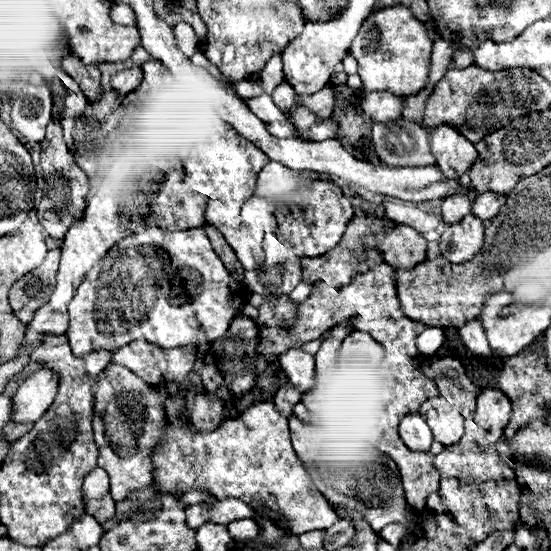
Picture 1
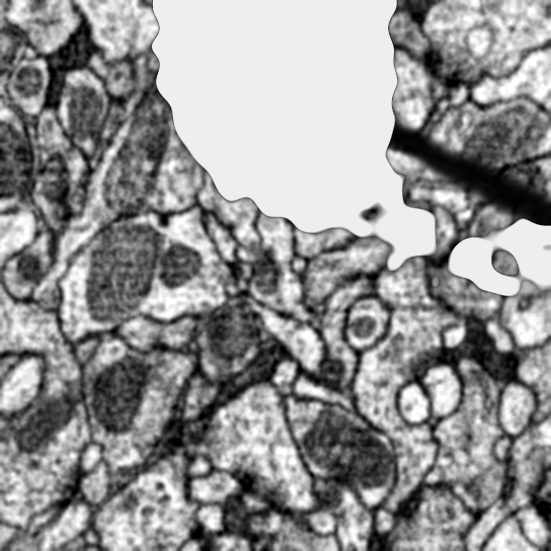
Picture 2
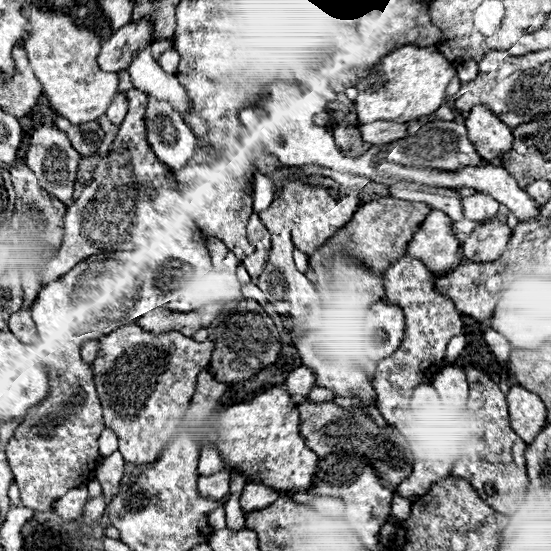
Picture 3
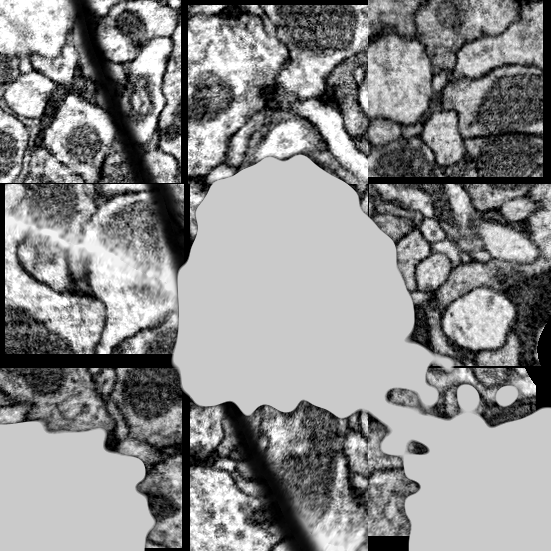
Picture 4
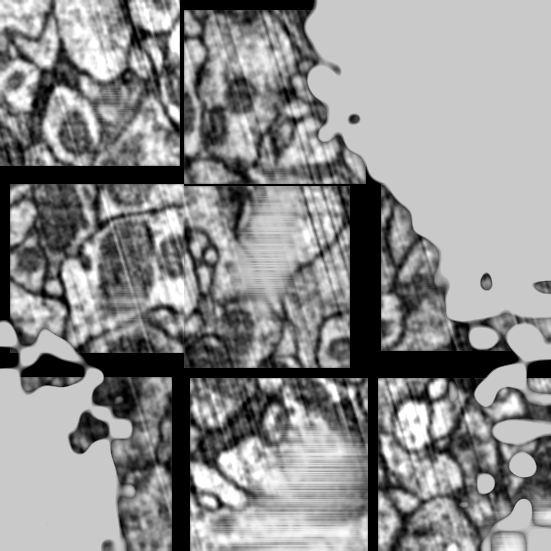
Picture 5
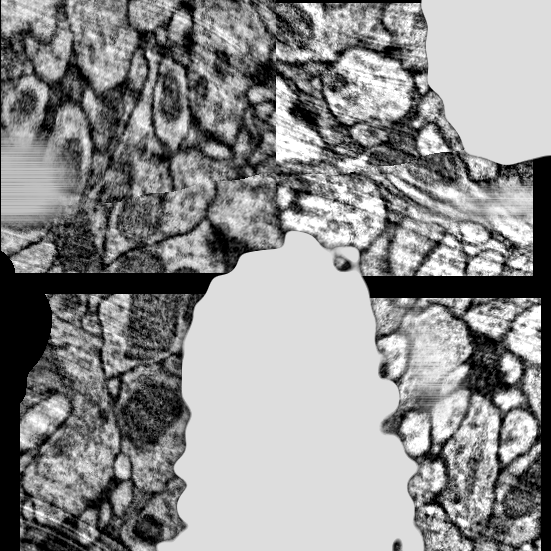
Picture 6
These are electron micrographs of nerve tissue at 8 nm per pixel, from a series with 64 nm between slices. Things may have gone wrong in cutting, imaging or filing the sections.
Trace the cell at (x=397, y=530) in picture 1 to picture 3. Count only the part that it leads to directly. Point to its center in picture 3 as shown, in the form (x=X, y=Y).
(x=401, y=507)

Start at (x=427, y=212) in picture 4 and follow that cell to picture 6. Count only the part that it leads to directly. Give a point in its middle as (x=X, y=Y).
(x=436, y=169)

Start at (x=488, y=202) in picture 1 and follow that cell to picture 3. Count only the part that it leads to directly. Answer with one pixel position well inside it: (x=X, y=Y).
(x=541, y=190)

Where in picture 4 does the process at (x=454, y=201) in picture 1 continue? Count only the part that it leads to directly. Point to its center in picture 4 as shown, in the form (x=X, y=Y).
(x=431, y=231)

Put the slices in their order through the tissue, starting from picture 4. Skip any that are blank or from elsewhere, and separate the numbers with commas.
4, 5, 6, 3, 2, 1

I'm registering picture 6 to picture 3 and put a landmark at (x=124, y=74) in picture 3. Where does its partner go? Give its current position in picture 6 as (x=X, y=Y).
(x=148, y=35)

